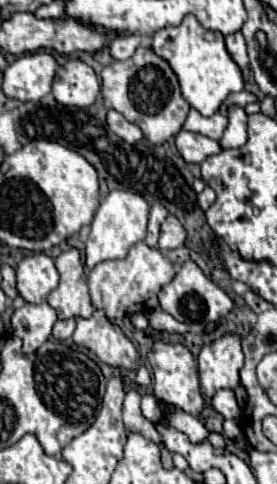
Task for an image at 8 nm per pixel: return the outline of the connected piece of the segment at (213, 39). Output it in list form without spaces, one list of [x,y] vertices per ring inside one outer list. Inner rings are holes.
[[[186,16],[182,24],[174,28],[162,28],[152,38],[152,48],[170,62],[180,84],[182,96],[188,100],[192,108],[196,108],[202,116],[212,116],[220,110],[222,102],[232,92],[240,92],[244,88],[244,78],[240,66],[232,60],[226,50],[224,36],[220,32],[204,28],[194,16]]]

